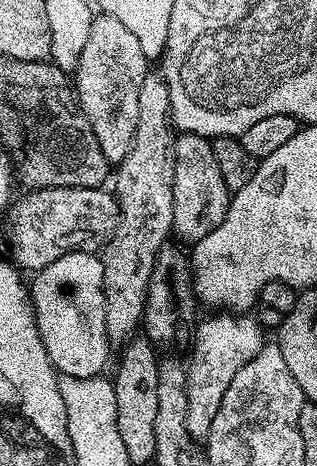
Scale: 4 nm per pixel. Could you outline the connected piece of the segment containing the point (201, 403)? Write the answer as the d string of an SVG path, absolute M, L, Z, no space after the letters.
M214 312L211 318L203 317L197 323L192 334L194 351L188 357L186 368L186 387L188 388L188 432L195 440L205 440L210 435L212 420L216 420L216 412L220 408L220 400L224 400L224 392L228 392L228 384L236 377L236 372L248 364L248 360L255 358L262 351L264 345L263 327L258 325L254 316L243 316L238 312Z

